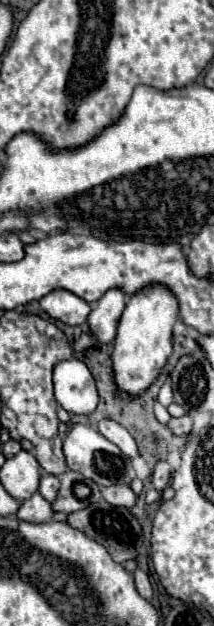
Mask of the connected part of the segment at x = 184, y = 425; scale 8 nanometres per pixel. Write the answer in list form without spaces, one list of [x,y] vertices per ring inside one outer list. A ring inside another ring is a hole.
[[[186,414],[186,416],[180,416],[180,418],[170,418],[168,422],[170,430],[178,436],[188,436],[190,430],[192,430],[192,418]]]

